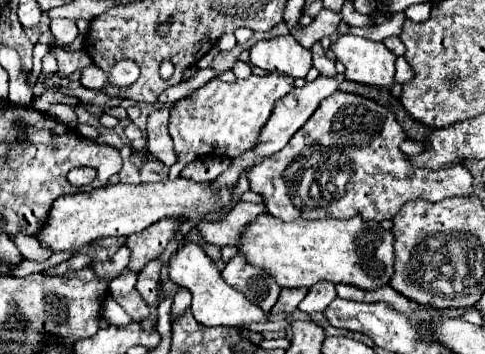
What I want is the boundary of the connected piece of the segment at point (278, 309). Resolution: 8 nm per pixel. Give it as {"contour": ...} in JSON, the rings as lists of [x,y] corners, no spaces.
{"contour":[[[281,289],[279,301],[273,305],[271,313],[293,313],[297,309],[297,305],[303,301],[303,297],[307,295],[309,289]]]}

